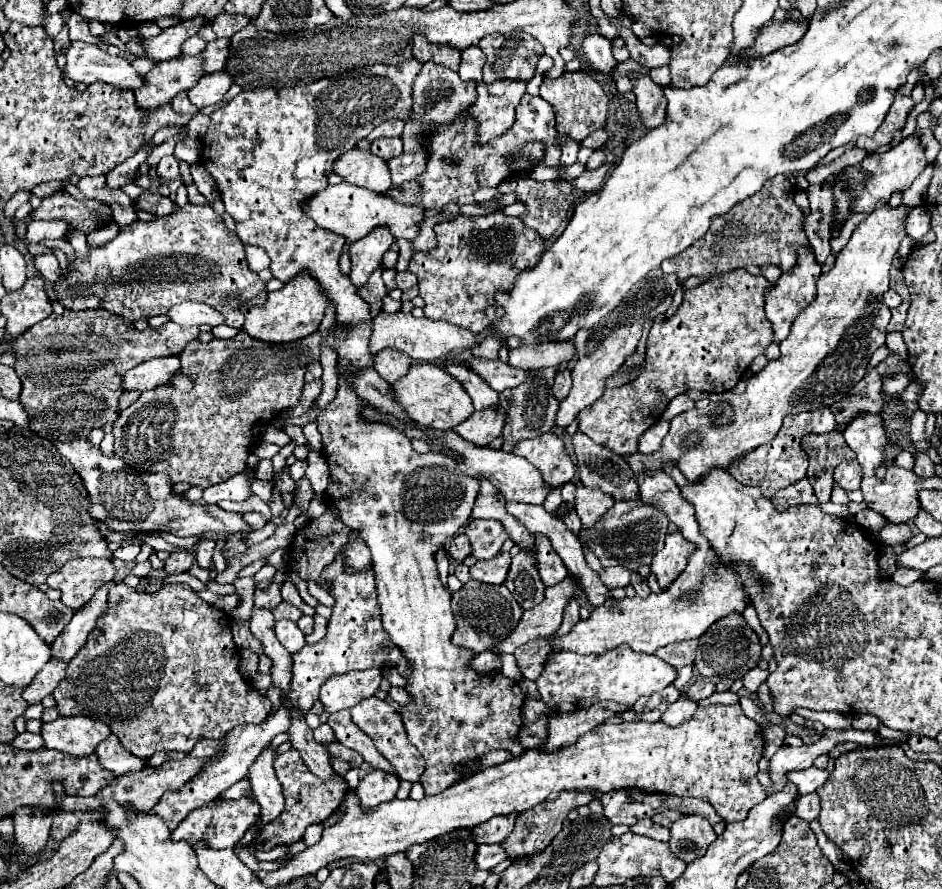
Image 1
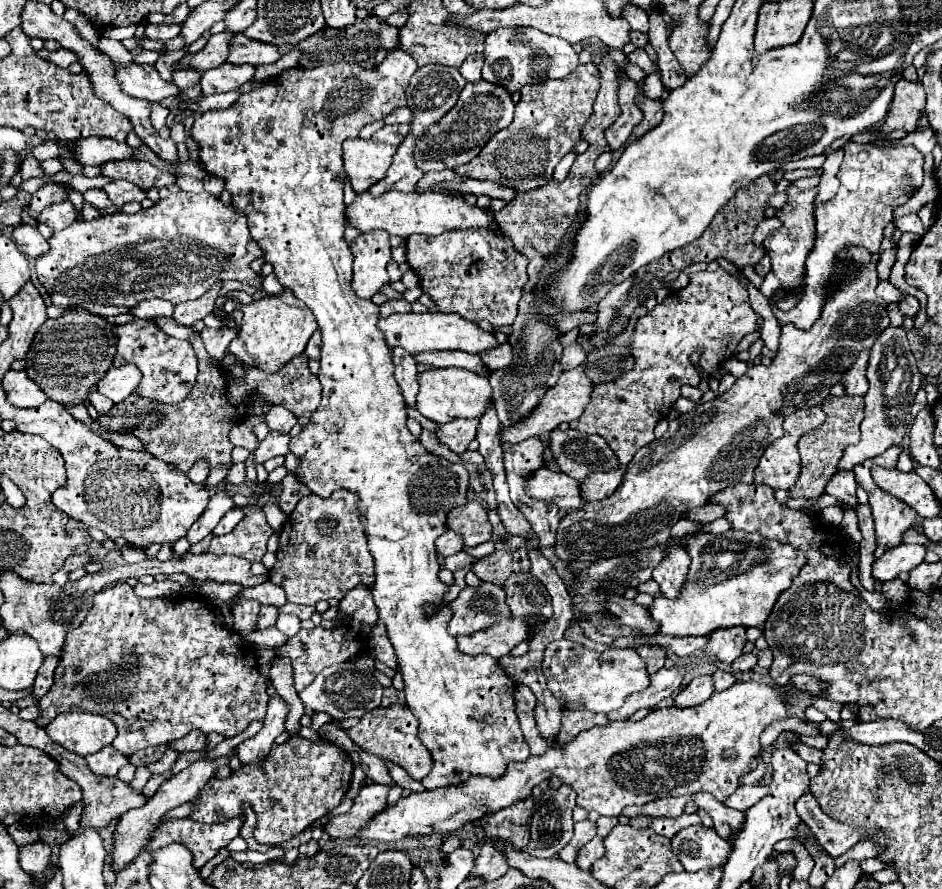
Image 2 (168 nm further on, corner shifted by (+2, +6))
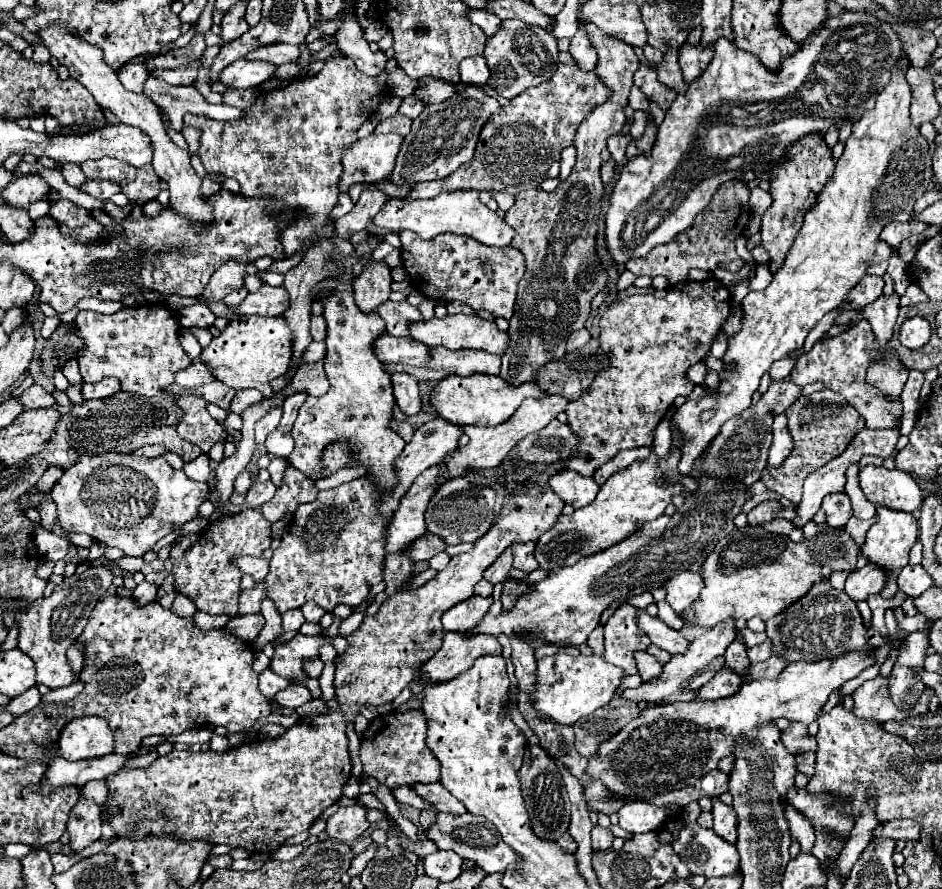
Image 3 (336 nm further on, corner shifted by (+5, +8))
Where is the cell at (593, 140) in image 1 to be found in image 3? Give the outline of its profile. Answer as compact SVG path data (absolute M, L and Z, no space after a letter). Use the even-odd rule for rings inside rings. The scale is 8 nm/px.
M615 134L609 138L607 146L609 146L611 158L615 160L617 166L621 166L625 162L625 148L629 146L629 142L631 142L631 136L623 136L623 134Z

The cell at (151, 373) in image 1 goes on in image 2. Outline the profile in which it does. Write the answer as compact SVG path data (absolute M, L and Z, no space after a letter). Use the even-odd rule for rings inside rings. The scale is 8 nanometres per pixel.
M124 364L122 368L110 368L108 374L100 380L98 392L108 396L112 402L120 402L138 388L142 380L142 372L134 368L134 364Z

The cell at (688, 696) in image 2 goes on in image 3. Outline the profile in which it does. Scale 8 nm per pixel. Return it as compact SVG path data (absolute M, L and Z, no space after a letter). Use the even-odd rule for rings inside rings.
M723 668L723 670L719 670L719 672L699 690L699 698L701 698L701 700L727 698L727 696L735 694L735 690L739 690L741 684L743 684L743 680L741 680L735 672Z

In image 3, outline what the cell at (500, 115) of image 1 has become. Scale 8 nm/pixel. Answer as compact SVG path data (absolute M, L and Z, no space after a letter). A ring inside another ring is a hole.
M469 86L465 92L453 94L449 100L441 104L427 104L421 116L413 120L411 132L405 136L405 142L395 162L395 170L391 174L391 182L417 184L427 180L441 180L453 174L461 164L473 158L483 124L499 108L499 102L487 96L479 86Z

